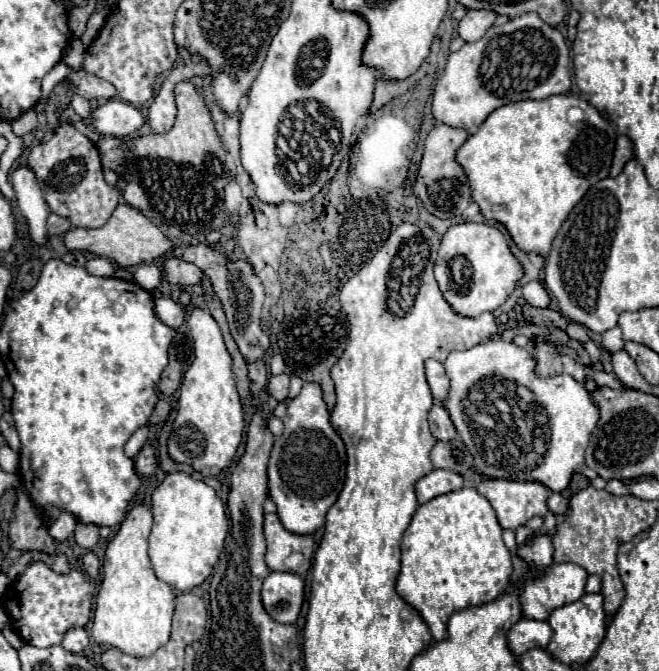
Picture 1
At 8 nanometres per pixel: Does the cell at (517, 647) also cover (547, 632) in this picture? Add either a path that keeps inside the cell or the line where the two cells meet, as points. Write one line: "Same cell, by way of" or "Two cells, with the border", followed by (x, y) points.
Same cell, by way of (516, 644), (522, 640), (529, 635)

